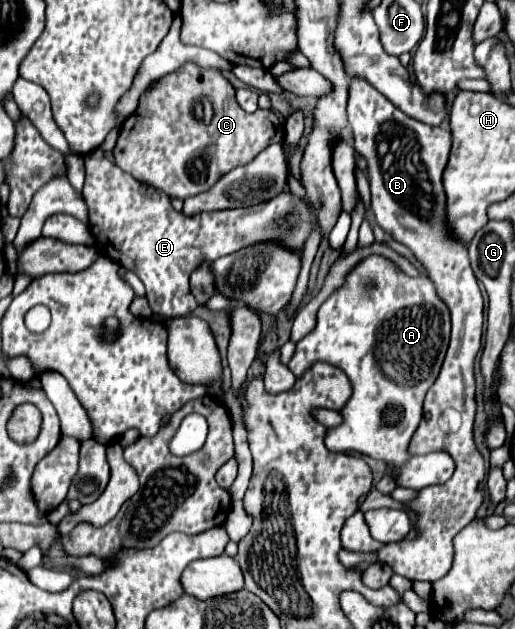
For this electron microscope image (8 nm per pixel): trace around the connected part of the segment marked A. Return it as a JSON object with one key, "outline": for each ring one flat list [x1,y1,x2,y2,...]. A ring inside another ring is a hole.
{"outline":[[371,256,356,266,346,283,331,294,331,298,319,308,317,326,301,342,297,342,297,352,289,362,289,368,295,376,301,376,313,362,323,360,341,368,351,384,353,396,347,406,341,410,345,422,337,428,331,428,325,436,325,446,335,452,361,452,375,460,385,460,391,464,391,470,397,470,397,484,405,488,421,490,425,486,443,484,451,478,455,462,445,452,435,452,427,456,409,456,407,444,421,422,421,404,439,376,447,346,449,346,449,308,437,296,435,286,429,278,409,278,403,272,395,272,387,260,381,256]]}

